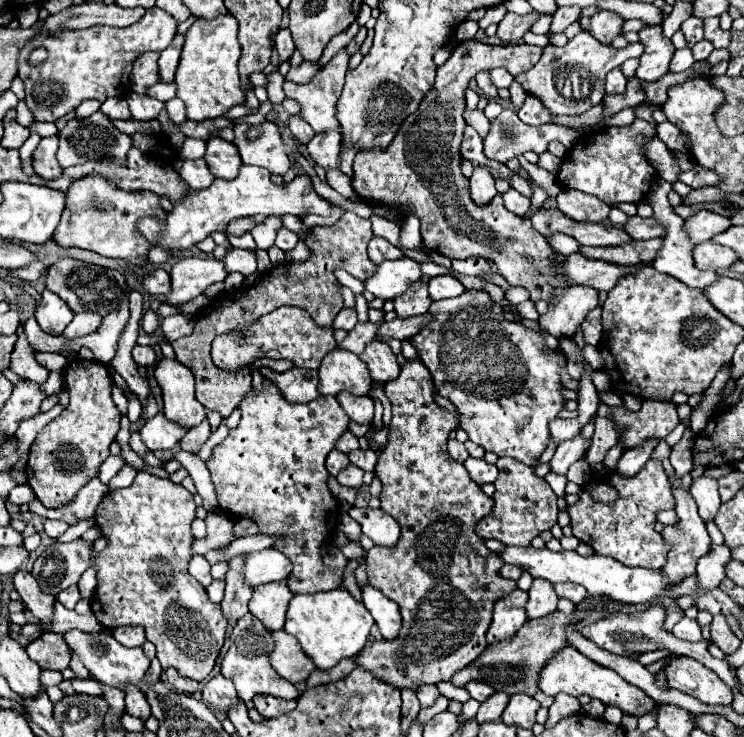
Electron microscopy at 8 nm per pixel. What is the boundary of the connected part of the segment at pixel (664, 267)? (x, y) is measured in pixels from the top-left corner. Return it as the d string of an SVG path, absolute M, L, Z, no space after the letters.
M658 178L658 180L652 184L650 194L648 194L648 198L646 198L646 200L650 202L652 210L654 210L654 220L658 220L658 224L664 226L664 230L666 230L666 234L662 236L662 246L660 246L660 250L658 250L652 266L654 266L658 272L664 272L664 274L670 274L670 276L678 278L678 280L684 282L686 286L706 288L706 286L710 286L710 284L718 278L718 274L716 274L716 272L704 272L704 270L698 270L698 268L694 266L694 260L692 260L692 248L694 248L694 244L688 240L688 236L686 236L684 230L682 230L684 220L674 212L674 208L670 206L670 202L668 202L668 198L666 198L670 190L672 190L672 184L666 182L666 180L662 180L662 178Z

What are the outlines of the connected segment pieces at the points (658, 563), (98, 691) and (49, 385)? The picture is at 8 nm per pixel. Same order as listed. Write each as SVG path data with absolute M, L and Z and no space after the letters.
M648 460L646 466L632 478L622 478L618 474L596 478L614 486L620 498L614 504L594 502L592 496L582 490L580 500L570 506L574 536L580 542L586 542L594 548L596 554L610 556L624 566L642 566L642 568L662 568L666 562L666 546L660 532L654 530L656 514L660 510L670 510L675 507L674 496L670 492L670 482L660 462Z
M74 680L74 690L76 692L84 692L84 694L90 694L90 696L102 696L102 684L96 682L96 680L86 680L86 682L80 682L80 680Z
M50 372L49 377L42 385L42 391L46 396L50 396L58 392L63 387L62 374L59 372Z

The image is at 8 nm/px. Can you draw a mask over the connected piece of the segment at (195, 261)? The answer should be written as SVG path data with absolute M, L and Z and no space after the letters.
M182 258L170 270L172 288L166 294L166 304L180 306L202 294L210 284L224 282L226 276L224 264L216 258Z

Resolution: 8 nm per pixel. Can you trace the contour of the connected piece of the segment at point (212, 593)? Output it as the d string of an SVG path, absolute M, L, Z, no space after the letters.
M214 580L208 588L206 588L206 592L208 592L208 598L210 598L210 602L214 602L214 604L218 604L220 600L222 600L222 596L224 596L224 582L220 582L220 580Z

